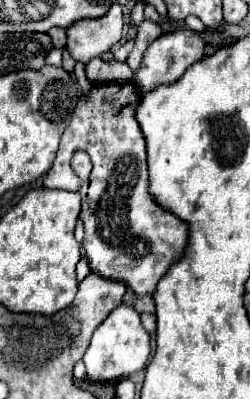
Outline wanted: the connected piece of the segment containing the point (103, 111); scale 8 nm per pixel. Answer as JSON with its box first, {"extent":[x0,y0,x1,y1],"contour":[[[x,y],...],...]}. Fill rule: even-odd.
{"extent":[42,82,188,294],"contour":[[[128,82],[110,84],[110,86],[94,84],[90,96],[80,98],[72,114],[70,126],[62,134],[58,156],[52,168],[48,170],[48,174],[44,176],[42,186],[52,188],[52,190],[58,188],[58,190],[68,190],[68,192],[78,192],[82,196],[82,220],[86,228],[82,248],[86,252],[92,272],[104,278],[110,278],[110,280],[120,280],[138,294],[146,294],[146,292],[152,294],[162,274],[166,274],[170,264],[174,264],[182,256],[188,230],[186,230],[186,224],[180,222],[180,218],[174,218],[174,214],[156,206],[148,194],[146,142],[142,138],[140,128],[136,126],[138,122],[134,120],[134,110],[138,102],[140,102],[140,94]],[[76,150],[84,150],[92,160],[92,172],[88,180],[80,180],[70,166],[70,160]]]}

